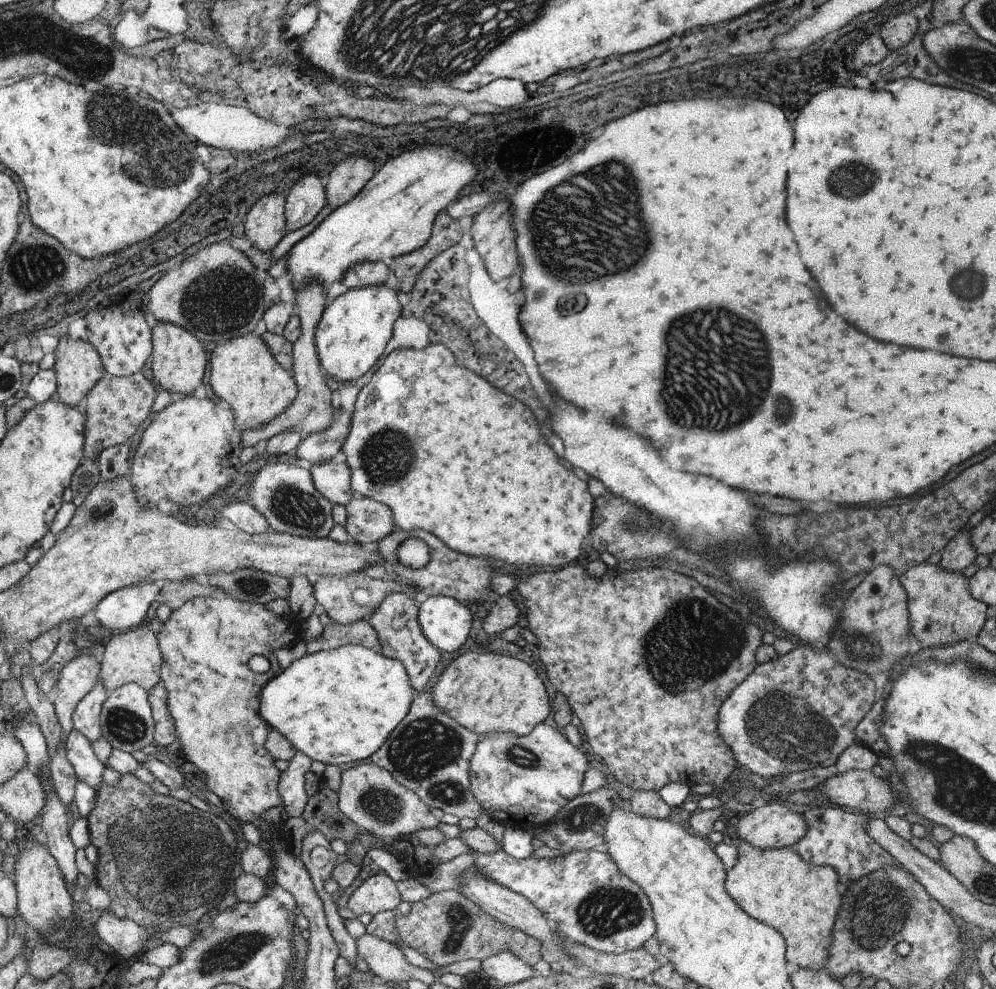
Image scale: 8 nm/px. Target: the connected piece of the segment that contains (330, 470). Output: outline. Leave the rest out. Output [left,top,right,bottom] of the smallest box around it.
[307,460,351,506]

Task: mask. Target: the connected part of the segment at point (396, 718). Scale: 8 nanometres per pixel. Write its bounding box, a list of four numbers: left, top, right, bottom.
[259,646,415,766]

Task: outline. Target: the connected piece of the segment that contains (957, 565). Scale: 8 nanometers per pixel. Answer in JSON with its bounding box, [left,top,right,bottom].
[939,530,977,572]

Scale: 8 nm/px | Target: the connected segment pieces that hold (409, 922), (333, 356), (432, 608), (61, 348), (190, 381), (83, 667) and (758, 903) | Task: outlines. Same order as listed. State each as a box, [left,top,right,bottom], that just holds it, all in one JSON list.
[[393,890,541,968],[315,282,403,380],[419,596,473,652],[55,334,103,406],[151,322,205,396],[53,650,101,734],[725,840,841,970]]

